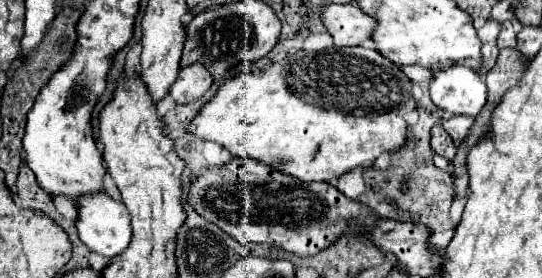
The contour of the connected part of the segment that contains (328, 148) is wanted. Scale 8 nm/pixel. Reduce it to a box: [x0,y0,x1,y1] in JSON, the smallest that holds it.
[188,47,416,181]

